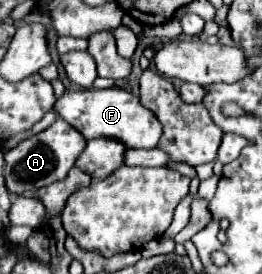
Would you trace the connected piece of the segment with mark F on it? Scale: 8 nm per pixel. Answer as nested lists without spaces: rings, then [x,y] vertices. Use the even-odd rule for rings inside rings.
[[[106,88],[106,90],[68,90],[60,100],[56,100],[54,110],[68,124],[76,126],[86,140],[92,138],[114,138],[124,142],[128,148],[156,148],[162,136],[162,124],[156,120],[152,110],[140,104],[140,98],[122,88]],[[84,130],[94,130],[94,134],[84,134]]]

